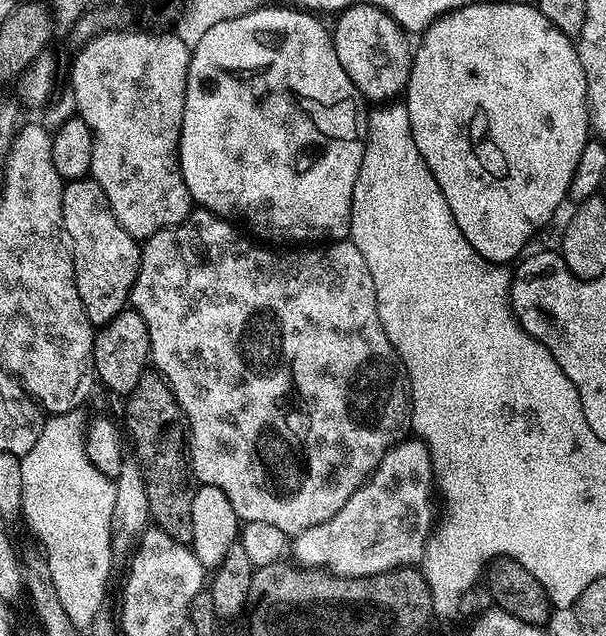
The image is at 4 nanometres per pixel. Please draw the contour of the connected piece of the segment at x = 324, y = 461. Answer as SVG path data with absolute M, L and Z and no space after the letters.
M194 209L183 223L145 240L141 244L142 260L134 287L130 290L129 302L144 325L148 325L153 370L166 378L166 384L186 414L193 478L199 484L206 483L222 489L242 523L265 521L284 529L286 535L293 537L304 529L312 529L312 525L320 525L336 517L336 513L344 509L348 497L367 483L383 457L407 438L411 430L410 379L396 349L392 349L392 341L388 341L384 333L376 305L376 285L372 285L372 273L368 273L364 253L360 253L354 243L331 241L309 249L278 250L257 242L249 243L242 239L234 226L233 222L211 211Z

